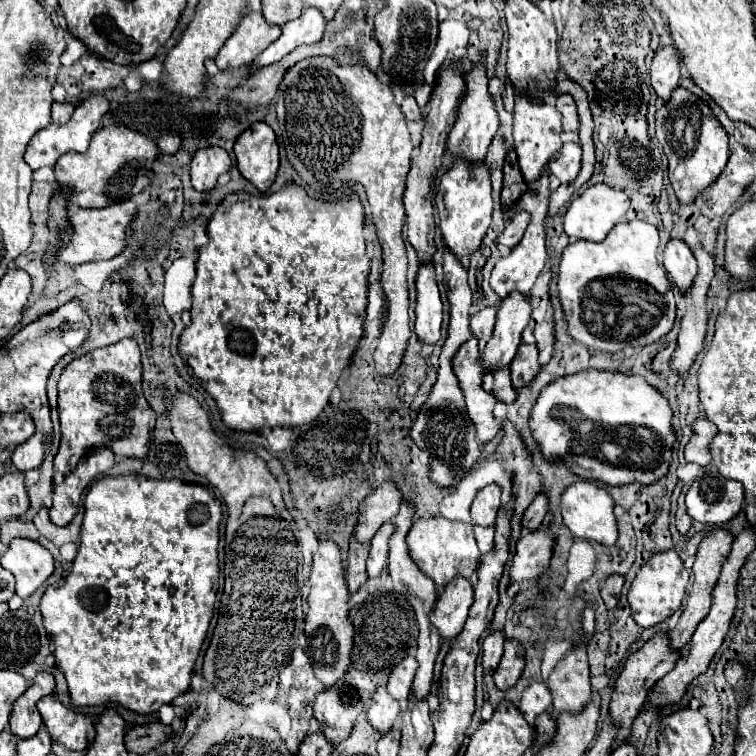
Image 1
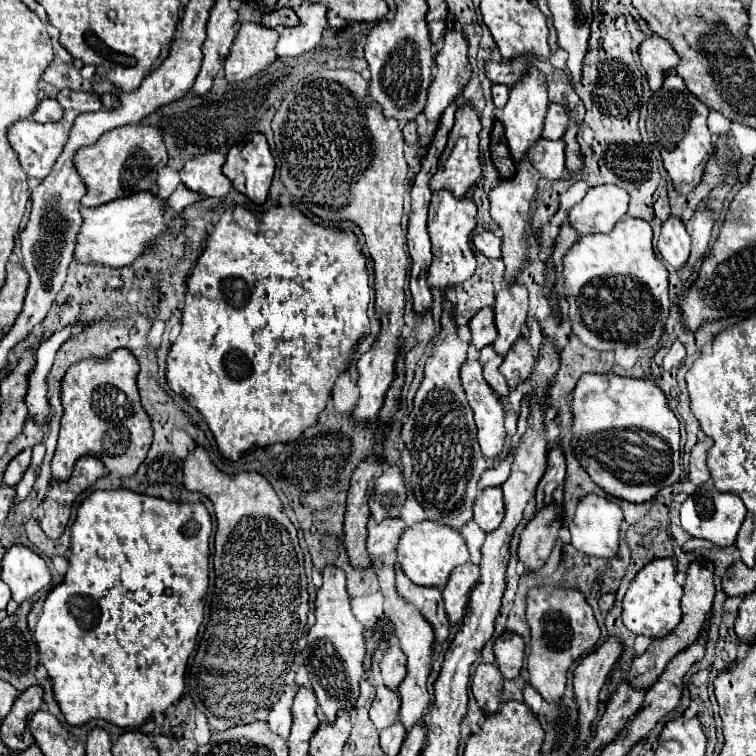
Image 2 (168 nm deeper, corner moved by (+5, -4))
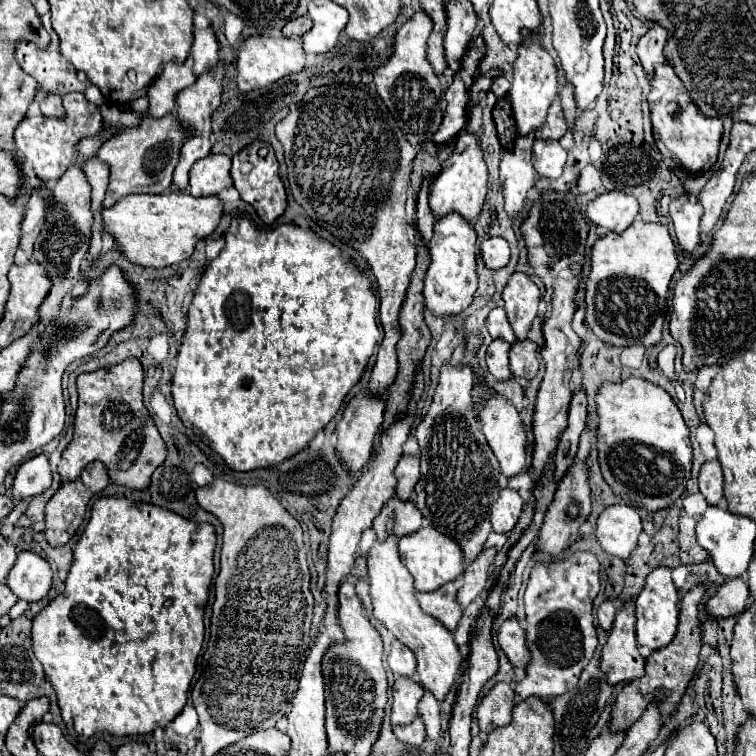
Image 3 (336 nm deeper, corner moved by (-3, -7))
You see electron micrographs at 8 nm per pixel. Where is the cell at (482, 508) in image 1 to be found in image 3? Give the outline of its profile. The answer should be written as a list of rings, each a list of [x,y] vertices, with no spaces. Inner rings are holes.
[[[503,489],[491,507],[491,525],[495,533],[509,533],[519,519],[523,499],[513,489]]]

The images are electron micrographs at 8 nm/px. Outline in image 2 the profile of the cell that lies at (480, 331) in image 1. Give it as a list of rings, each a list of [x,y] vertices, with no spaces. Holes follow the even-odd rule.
[[[481,308],[471,320],[469,320],[469,330],[473,336],[473,344],[477,350],[481,350],[487,344],[493,344],[497,338],[495,322],[493,322],[493,308]]]

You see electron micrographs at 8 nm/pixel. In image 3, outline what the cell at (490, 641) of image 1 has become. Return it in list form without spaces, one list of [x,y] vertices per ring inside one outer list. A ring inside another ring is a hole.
[[[495,683],[487,695],[481,699],[477,709],[477,719],[481,733],[487,735],[495,727],[507,725],[511,721],[511,711],[515,707],[515,691],[509,683]]]

